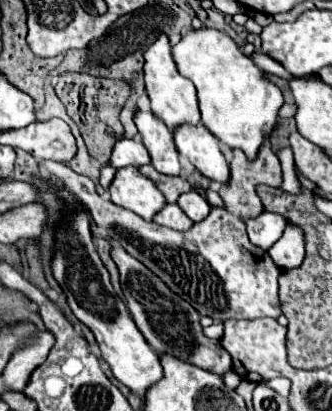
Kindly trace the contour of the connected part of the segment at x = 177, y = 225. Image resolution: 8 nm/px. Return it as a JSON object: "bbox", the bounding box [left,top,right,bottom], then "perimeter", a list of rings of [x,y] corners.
{"bbox":[153,203,193,231],"perimeter":[[[165,203],[165,207],[153,217],[153,221],[175,231],[189,231],[193,225],[193,221],[181,211],[179,205],[169,205],[169,203]]]}

